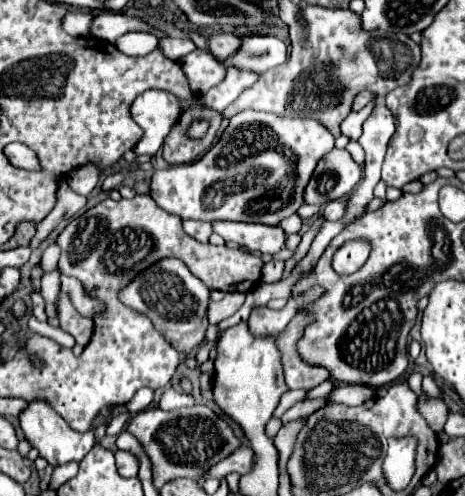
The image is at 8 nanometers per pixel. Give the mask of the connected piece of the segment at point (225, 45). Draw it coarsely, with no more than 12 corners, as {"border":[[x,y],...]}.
{"border":[[214,33],[208,39],[212,55],[226,61],[240,49],[240,37]]}

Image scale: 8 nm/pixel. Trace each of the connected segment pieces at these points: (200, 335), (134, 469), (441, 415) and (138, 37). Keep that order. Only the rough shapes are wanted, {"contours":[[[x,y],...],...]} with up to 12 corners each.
{"contours":[[[180,259],[140,271],[118,299],[190,355],[210,291]],[[116,451],[122,477],[138,475],[138,461],[126,451]],[[446,403],[438,409],[418,409],[426,423],[440,433],[446,419]],[[126,33],[115,42],[120,52],[146,55],[156,45],[154,35]]]}

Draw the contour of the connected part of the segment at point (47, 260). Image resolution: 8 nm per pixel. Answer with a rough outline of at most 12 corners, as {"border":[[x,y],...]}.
{"border":[[56,245],[44,251],[40,267],[44,273],[58,269],[60,249]]}

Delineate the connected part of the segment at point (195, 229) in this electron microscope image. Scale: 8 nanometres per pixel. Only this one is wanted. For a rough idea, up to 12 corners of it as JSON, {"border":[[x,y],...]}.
{"border":[[184,221],[184,231],[200,243],[208,243],[212,225]]}

